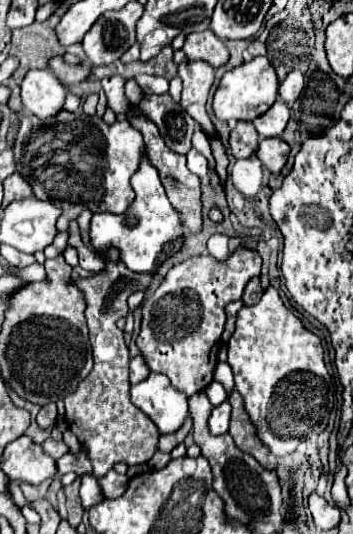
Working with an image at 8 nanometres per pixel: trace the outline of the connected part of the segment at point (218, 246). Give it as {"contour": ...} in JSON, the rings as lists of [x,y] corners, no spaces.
{"contour":[[[212,235],[210,239],[208,239],[208,253],[210,255],[214,255],[214,259],[224,259],[226,261],[226,257],[230,255],[230,251],[228,251],[228,237],[226,235]]]}

